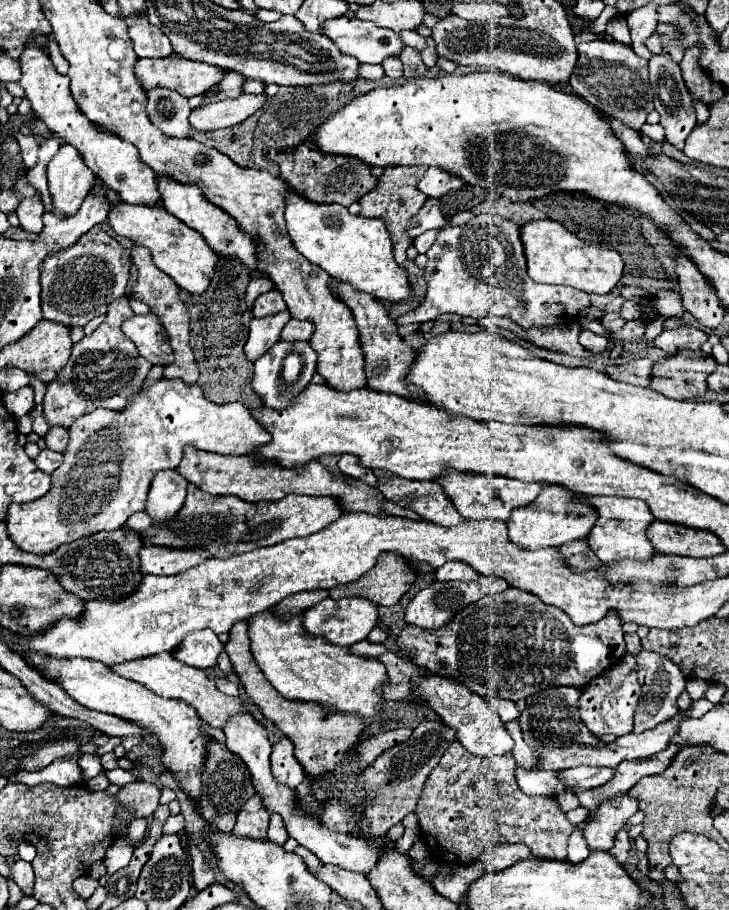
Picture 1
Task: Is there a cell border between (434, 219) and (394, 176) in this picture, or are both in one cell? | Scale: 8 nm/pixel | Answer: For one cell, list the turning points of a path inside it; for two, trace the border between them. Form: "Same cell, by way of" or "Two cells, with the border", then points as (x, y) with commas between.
Two cells, with the border (413, 239), (408, 235), (408, 225), (411, 219), (422, 210), (422, 207), (424, 207), (429, 198)

